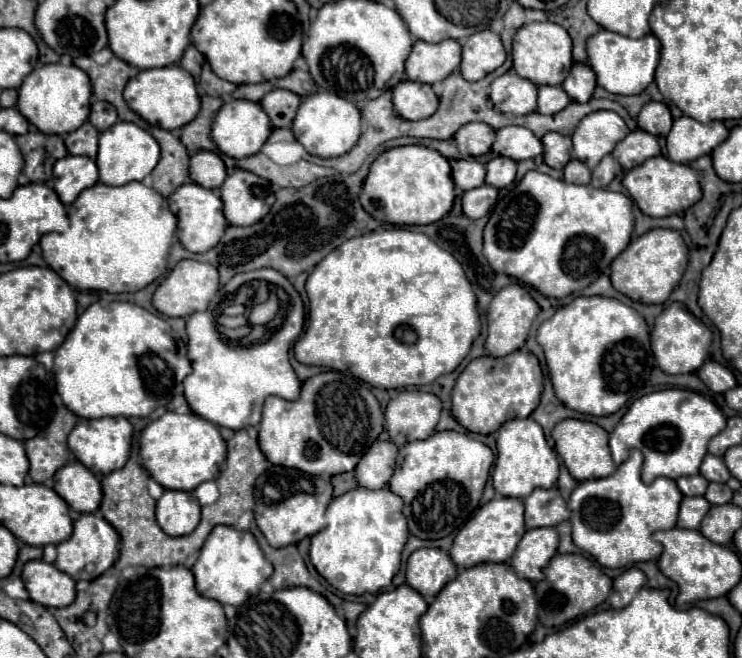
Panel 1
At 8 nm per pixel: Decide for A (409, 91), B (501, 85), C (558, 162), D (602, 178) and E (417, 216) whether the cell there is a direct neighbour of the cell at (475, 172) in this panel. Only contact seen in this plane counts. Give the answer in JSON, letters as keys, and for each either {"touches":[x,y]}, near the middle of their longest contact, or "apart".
{"A":"apart","B":"apart","C":"apart","D":"apart","E":{"touches":[451,176]}}

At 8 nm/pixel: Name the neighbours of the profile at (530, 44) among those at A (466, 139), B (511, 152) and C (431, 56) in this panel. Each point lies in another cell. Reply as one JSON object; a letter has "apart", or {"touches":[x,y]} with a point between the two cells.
{"A":"apart","B":"apart","C":"apart"}

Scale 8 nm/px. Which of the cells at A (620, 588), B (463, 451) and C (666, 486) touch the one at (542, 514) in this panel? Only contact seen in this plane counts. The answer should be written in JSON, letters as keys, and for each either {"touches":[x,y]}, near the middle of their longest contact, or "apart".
{"A":"apart","B":"apart","C":{"touches":[568,509]}}

